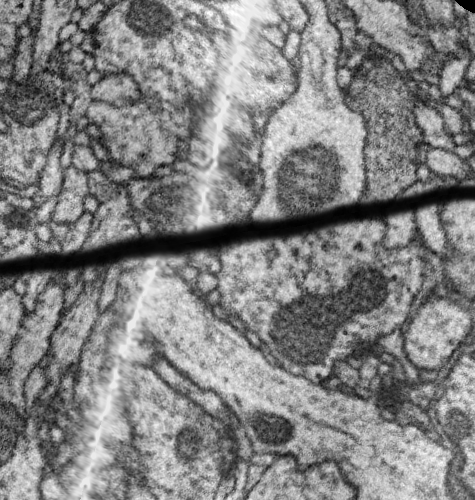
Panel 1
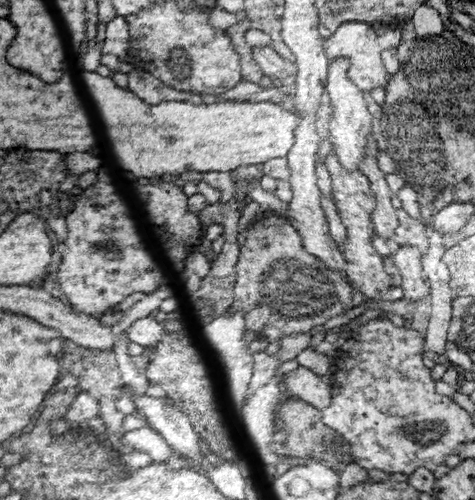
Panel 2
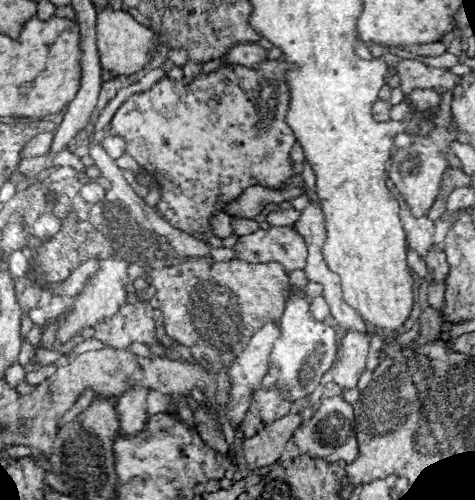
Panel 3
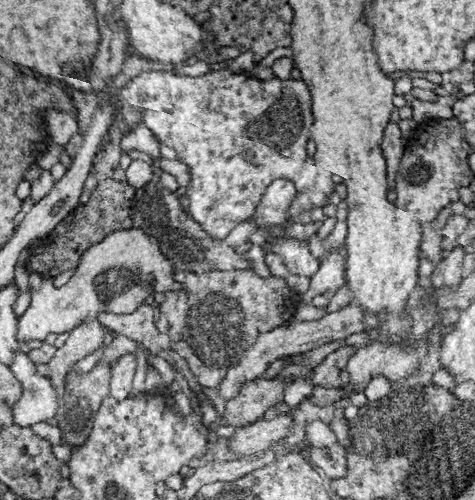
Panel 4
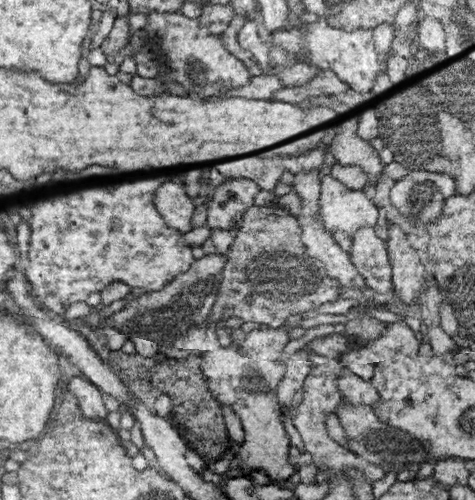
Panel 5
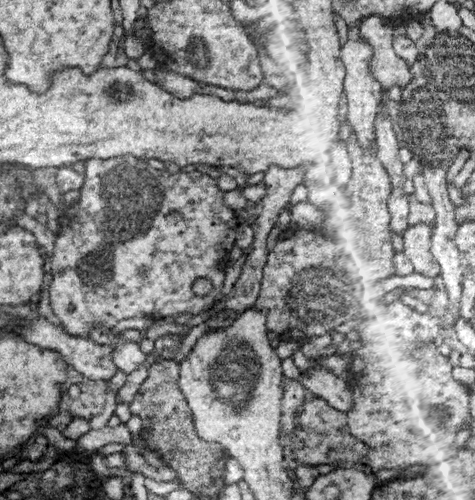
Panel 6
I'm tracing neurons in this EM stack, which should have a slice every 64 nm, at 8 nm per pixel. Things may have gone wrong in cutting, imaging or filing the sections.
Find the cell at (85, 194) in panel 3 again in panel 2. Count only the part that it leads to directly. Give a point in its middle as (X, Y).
(146, 331)

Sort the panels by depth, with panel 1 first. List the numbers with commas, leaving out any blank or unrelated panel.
1, 6, 2, 4, 5, 3

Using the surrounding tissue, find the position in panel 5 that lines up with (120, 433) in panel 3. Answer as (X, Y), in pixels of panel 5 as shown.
(382, 414)

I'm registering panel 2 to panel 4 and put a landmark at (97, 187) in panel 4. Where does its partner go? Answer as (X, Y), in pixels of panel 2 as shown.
(156, 377)

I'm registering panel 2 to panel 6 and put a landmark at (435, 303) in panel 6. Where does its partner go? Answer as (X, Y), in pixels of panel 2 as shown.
(422, 319)

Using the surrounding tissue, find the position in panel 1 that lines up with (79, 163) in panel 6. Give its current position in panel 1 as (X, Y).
(333, 386)

